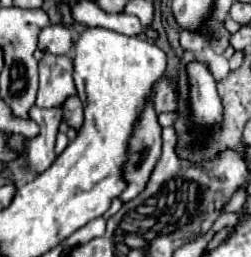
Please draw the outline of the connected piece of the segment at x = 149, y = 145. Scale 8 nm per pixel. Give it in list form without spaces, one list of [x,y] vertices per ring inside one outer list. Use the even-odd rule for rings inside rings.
[[[147,107],[147,111],[143,111],[143,123],[139,123],[135,135],[131,137],[131,151],[127,161],[127,191],[119,195],[123,203],[131,201],[145,189],[159,157],[161,157],[161,125],[157,123],[155,109]]]

